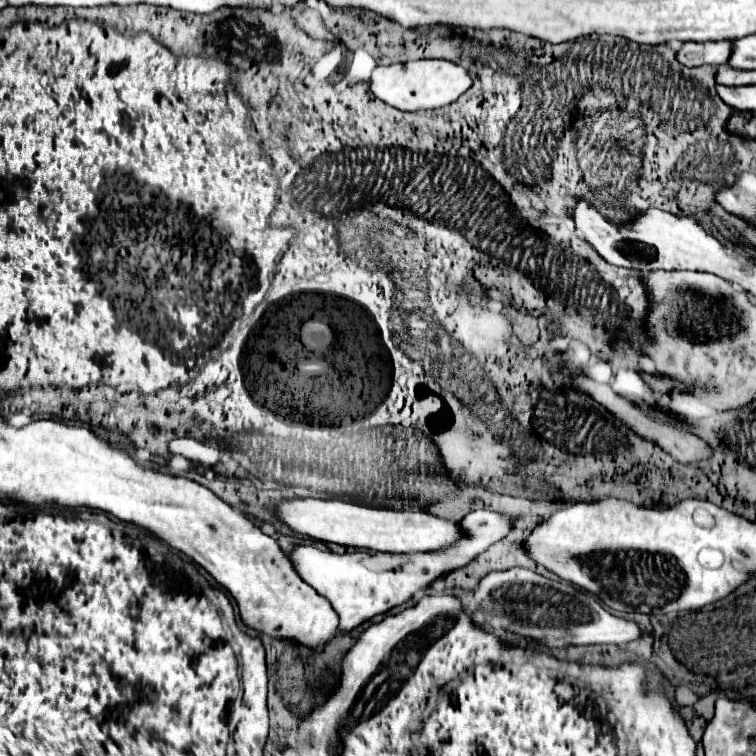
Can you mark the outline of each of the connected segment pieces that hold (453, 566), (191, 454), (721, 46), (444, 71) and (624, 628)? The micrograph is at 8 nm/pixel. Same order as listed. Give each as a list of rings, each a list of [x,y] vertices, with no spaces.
[[[475,510],[469,512],[461,522],[459,528],[463,530],[463,538],[453,546],[433,552],[419,552],[419,554],[391,554],[391,552],[353,552],[353,554],[333,554],[329,550],[319,550],[317,546],[301,544],[291,554],[299,576],[309,582],[319,594],[327,596],[333,604],[335,612],[341,618],[339,630],[341,634],[349,634],[359,624],[371,620],[377,614],[385,614],[395,606],[405,604],[413,598],[415,592],[429,588],[437,578],[447,576],[449,572],[467,566],[477,554],[485,552],[491,544],[501,540],[513,526],[513,518],[489,512],[489,510]]]
[[[177,438],[167,444],[169,454],[173,456],[183,456],[185,460],[193,464],[203,464],[203,466],[213,466],[219,460],[219,446],[209,440],[191,440],[191,438]]]
[[[685,42],[677,52],[677,60],[685,66],[721,66],[727,64],[733,50],[733,42]]]
[[[411,60],[405,64],[377,66],[371,74],[371,92],[389,106],[403,112],[433,110],[455,102],[467,88],[471,78],[467,70],[449,60]]]
[[[525,568],[491,572],[481,578],[467,610],[473,622],[479,626],[491,626],[501,634],[511,632],[519,638],[535,640],[547,648],[565,648],[569,644],[627,644],[641,636],[635,622],[617,618],[603,610],[595,596]]]

